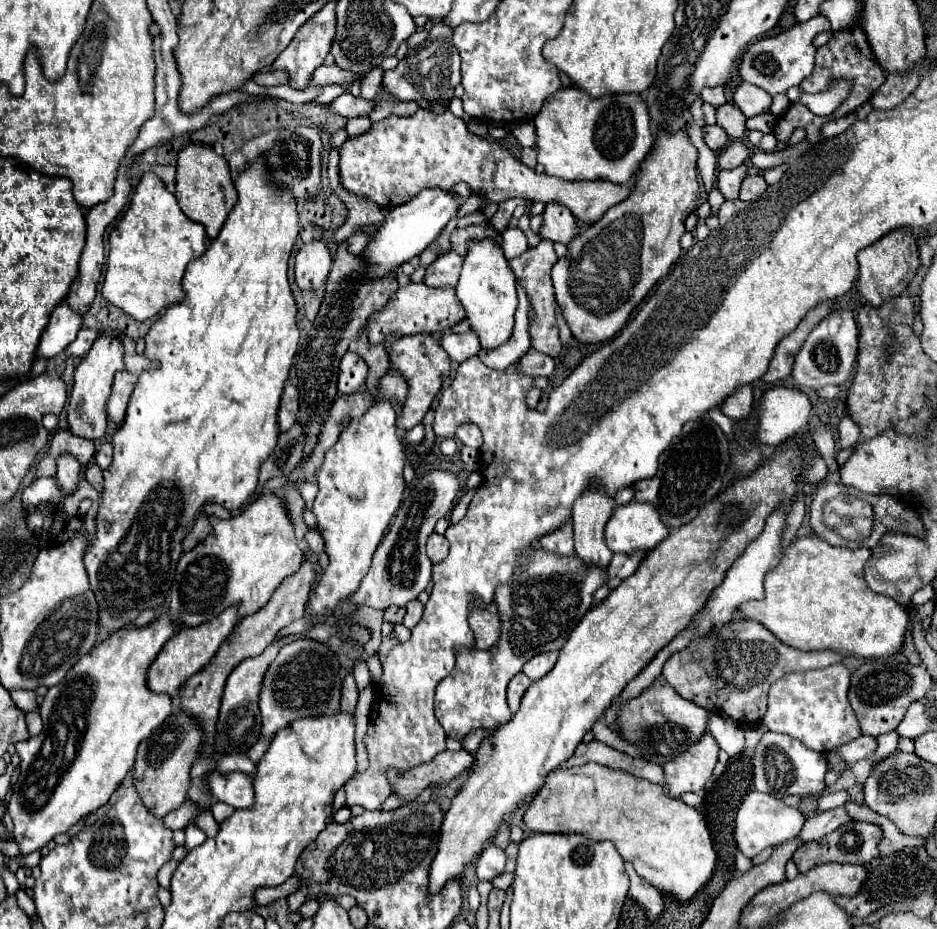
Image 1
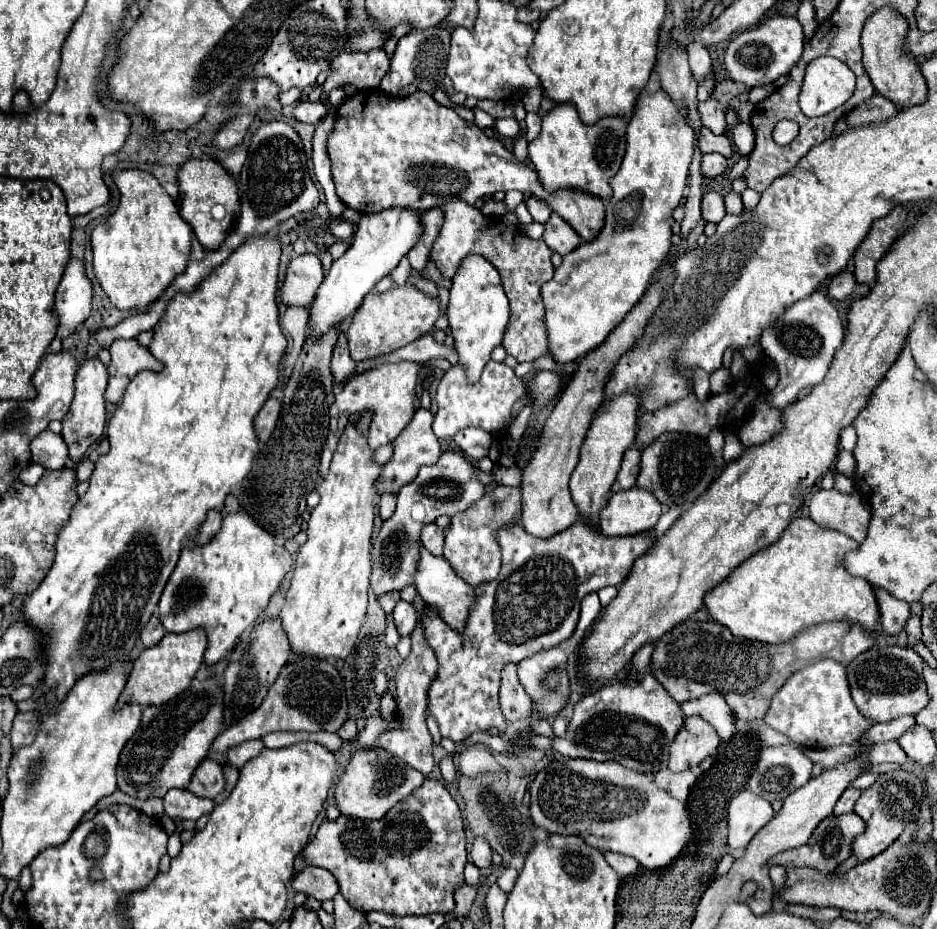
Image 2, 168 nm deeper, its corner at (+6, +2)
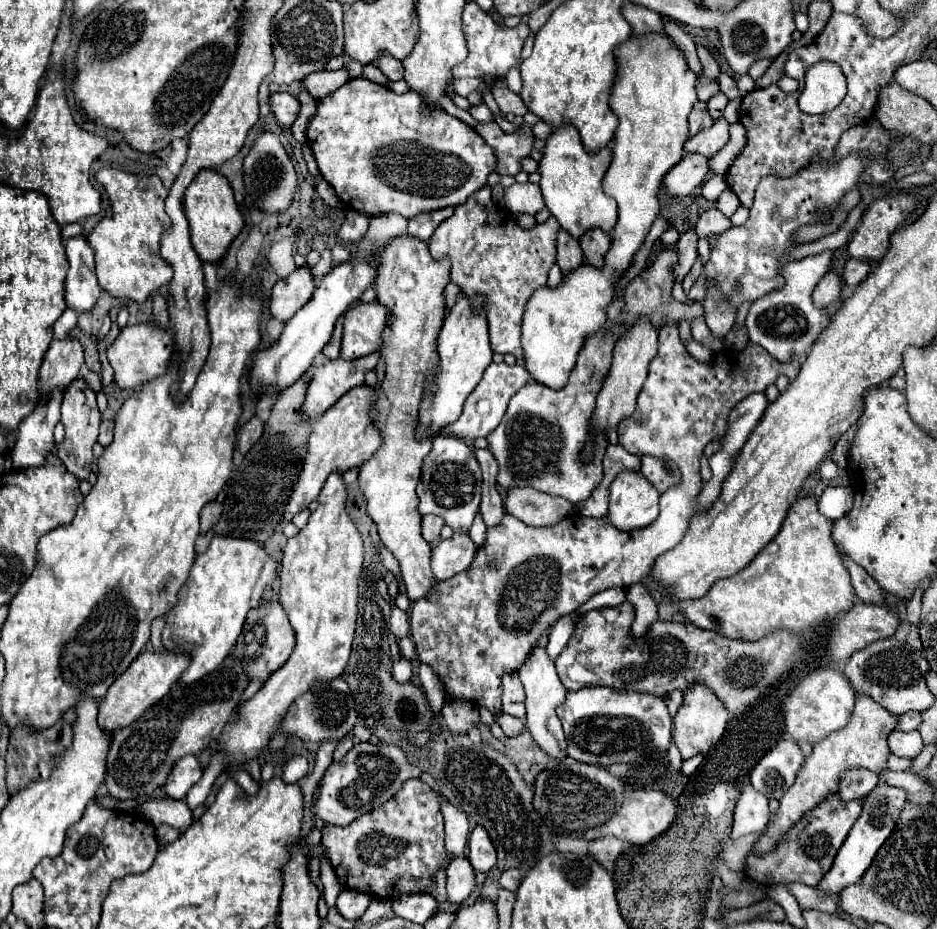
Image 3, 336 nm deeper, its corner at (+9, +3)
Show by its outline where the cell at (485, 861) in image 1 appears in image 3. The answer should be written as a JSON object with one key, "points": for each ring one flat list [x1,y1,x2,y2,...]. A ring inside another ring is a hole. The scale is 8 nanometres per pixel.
{"points":[[477,826,471,832,467,842,467,858,477,872,489,872,495,866,495,848,491,844,491,838,487,838,487,830,483,830,483,826]]}

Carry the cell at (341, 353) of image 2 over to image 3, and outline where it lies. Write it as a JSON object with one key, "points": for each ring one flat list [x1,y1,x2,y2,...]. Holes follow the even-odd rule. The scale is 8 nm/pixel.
{"points":[[339,318,339,322,335,324,335,330,333,330,331,340,329,340,327,346,323,348,323,354,325,354,327,358,337,358,337,356,339,356,339,348,341,348,341,334,343,334,343,318]]}

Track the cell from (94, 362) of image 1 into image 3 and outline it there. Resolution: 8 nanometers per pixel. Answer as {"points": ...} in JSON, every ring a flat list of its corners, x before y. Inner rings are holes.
{"points":[[77,378,67,386,63,404,61,404,61,424,65,426,65,438,57,446,57,456,63,460,65,468,75,474,79,480,87,480,91,474,91,464,93,464,93,444,97,442,99,434,99,422,101,422,101,412,97,410,97,400,95,392,87,386,85,380]]}

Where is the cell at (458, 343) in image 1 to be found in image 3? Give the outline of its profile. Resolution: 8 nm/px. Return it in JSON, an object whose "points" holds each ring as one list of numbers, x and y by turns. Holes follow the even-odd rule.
{"points":[[379,352,369,354,357,360,325,358,321,366,315,366,309,376,309,386,305,394,305,402,299,410,301,418,315,420,327,408,331,408,345,392,363,384,363,376,367,370,373,370,379,360]]}

